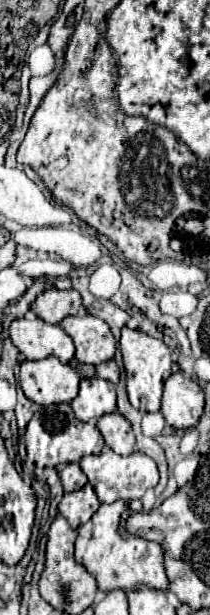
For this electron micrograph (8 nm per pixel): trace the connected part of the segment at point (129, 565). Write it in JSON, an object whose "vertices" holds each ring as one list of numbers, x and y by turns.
{"vertices":[[115,501,111,505,101,505,93,517,77,529,75,559,85,565,85,569,97,579,99,589,123,589,131,591,137,585,149,585,153,589,167,589,167,575,163,567,163,551,159,543,145,541,143,537,131,535,127,531,127,519,131,517,131,507,127,501]]}

